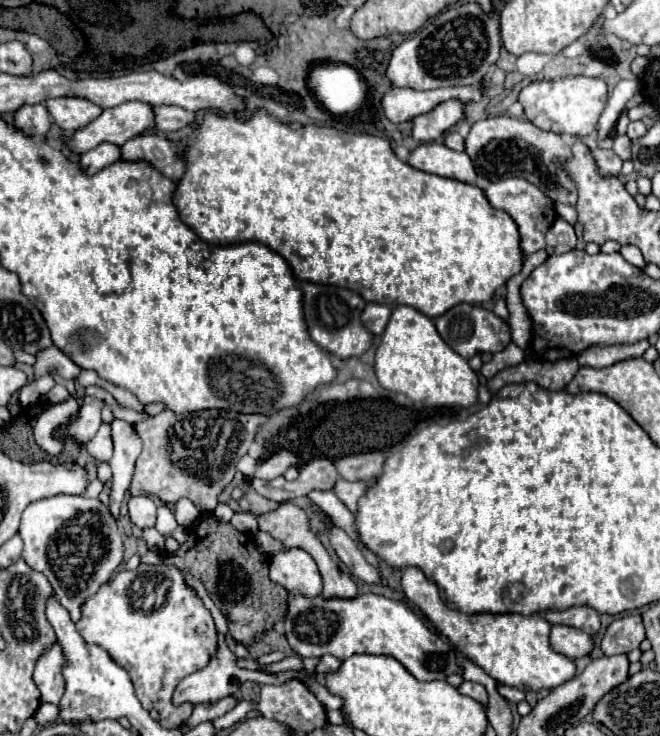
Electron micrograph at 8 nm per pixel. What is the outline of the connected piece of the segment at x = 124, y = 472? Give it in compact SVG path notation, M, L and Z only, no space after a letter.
M124 420L112 422L112 440L114 440L114 456L108 462L112 468L112 490L110 490L110 514L118 520L120 502L130 488L130 480L134 476L134 462L140 454L140 438L132 434L132 424Z

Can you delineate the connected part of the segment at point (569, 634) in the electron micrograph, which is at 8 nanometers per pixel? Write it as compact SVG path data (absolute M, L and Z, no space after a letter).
M554 626L550 634L550 644L556 652L568 656L568 658L582 658L588 656L594 648L592 636L576 630L572 626Z

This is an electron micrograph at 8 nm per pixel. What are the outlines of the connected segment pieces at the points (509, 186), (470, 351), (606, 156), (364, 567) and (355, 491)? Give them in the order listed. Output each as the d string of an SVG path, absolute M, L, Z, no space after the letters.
M506 178L506 180L492 182L484 190L484 194L486 194L492 208L504 210L516 222L518 232L520 232L520 250L524 256L534 254L538 250L544 250L544 246L546 246L544 236L546 236L548 228L552 226L552 222L556 220L556 210L554 210L554 202L540 188L532 186L524 178Z
M466 302L462 304L456 304L454 308L450 308L448 312L444 312L442 316L438 316L434 320L434 326L438 330L438 334L442 336L442 340L452 348L456 350L462 358L470 360L474 354L484 354L484 352L500 352L504 350L512 338L510 338L510 326L506 320L498 318L494 312L482 308L482 306L470 306Z
M590 148L592 158L596 162L596 168L600 176L620 176L622 160L612 152L612 150L602 150L602 148Z
M328 526L328 538L330 538L330 544L332 544L334 552L338 554L338 558L348 566L348 570L356 578L360 578L364 582L370 582L370 584L380 582L380 572L364 560L364 554L358 548L356 540L352 540L342 528Z
M338 478L336 484L334 484L334 492L336 496L340 498L340 502L346 504L346 508L350 512L356 512L356 502L360 500L360 496L364 494L364 490L368 490L372 482L348 482L348 480L342 480Z

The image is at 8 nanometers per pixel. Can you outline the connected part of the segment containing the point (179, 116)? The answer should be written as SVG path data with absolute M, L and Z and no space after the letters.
M152 106L154 128L158 130L180 130L194 122L194 114L180 110L178 106Z

